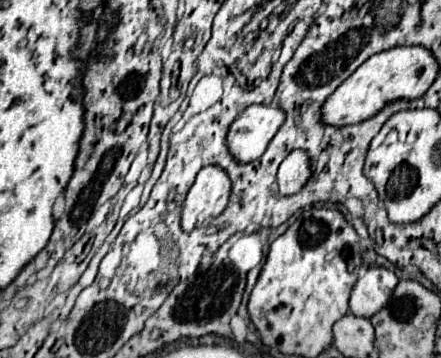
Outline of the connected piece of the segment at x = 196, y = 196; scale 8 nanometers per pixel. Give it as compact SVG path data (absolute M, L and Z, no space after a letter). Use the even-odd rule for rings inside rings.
M214 165L204 167L182 203L182 229L192 231L210 217L218 217L230 197L230 181L222 169Z

